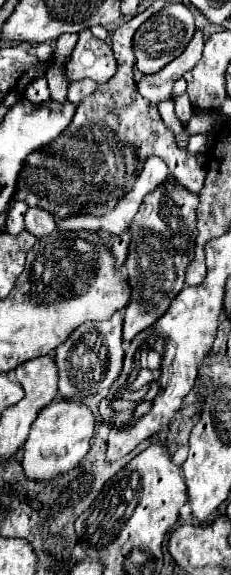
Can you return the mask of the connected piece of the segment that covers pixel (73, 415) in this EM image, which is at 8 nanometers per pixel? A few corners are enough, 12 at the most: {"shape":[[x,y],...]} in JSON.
{"shape":[[77,399],[49,403],[31,425],[23,469],[53,479],[89,451],[95,417]]}

